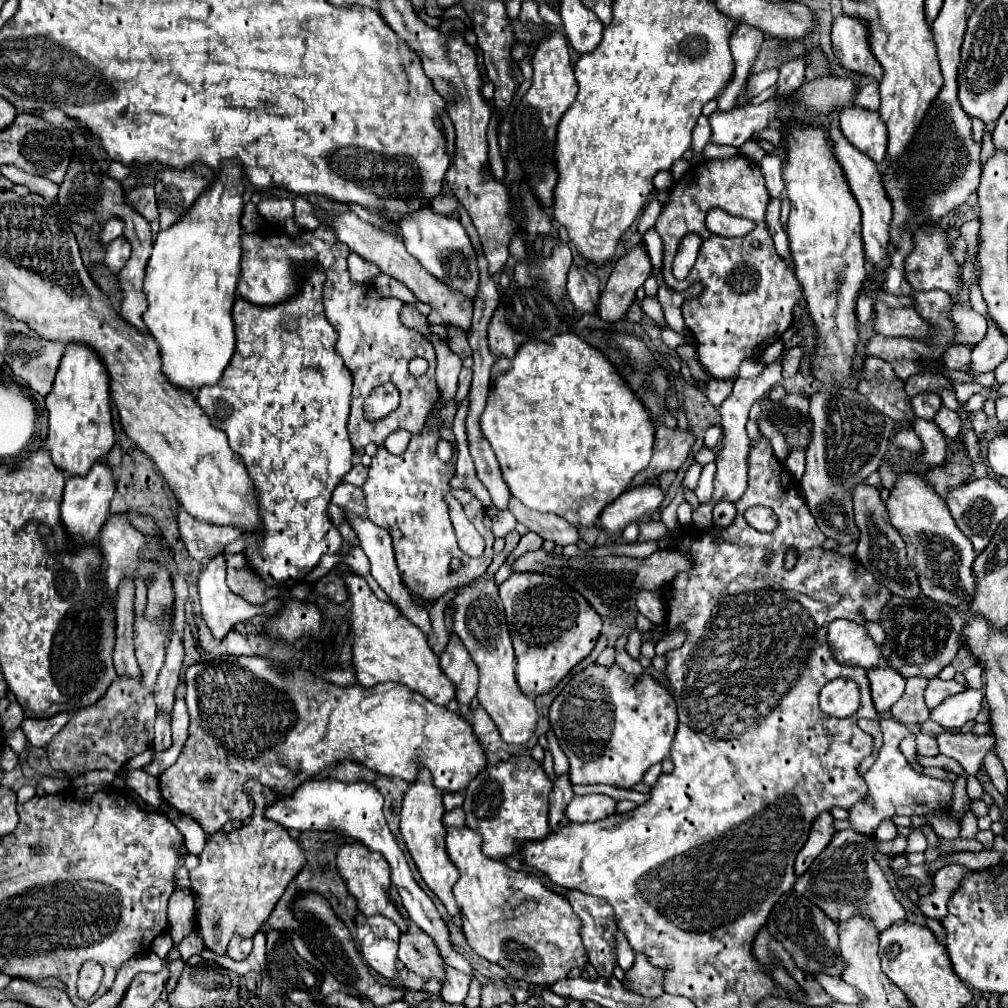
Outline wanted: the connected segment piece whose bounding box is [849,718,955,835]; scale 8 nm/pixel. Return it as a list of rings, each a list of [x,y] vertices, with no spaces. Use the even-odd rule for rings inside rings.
[[[882,718],[879,722],[882,732],[882,745],[873,767],[865,773],[865,781],[869,785],[869,799],[855,803],[849,813],[849,821],[853,829],[869,835],[869,829],[877,829],[883,819],[893,815],[935,815],[943,811],[943,807],[951,807],[953,801],[953,783],[949,779],[935,779],[925,773],[917,773],[901,753],[900,742],[910,731],[894,718]]]

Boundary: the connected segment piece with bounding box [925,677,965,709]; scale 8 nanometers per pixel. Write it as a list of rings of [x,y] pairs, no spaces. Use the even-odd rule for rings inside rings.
[[[933,677],[925,689],[925,703],[929,709],[935,709],[939,703],[943,703],[947,697],[965,691],[965,685],[957,683],[955,679],[943,681],[939,677]]]

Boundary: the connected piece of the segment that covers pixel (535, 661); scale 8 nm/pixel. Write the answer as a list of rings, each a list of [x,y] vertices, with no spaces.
[[[513,573],[499,587],[499,597],[503,601],[507,627],[515,647],[515,677],[527,697],[535,699],[549,693],[593,651],[601,631],[601,617],[563,581],[539,573]]]

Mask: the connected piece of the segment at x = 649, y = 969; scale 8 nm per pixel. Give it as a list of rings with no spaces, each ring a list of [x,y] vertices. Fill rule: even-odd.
[[[635,953],[635,963],[629,971],[625,971],[623,987],[635,993],[641,993],[647,999],[657,999],[663,995],[663,977],[661,969],[655,969],[643,953]]]

